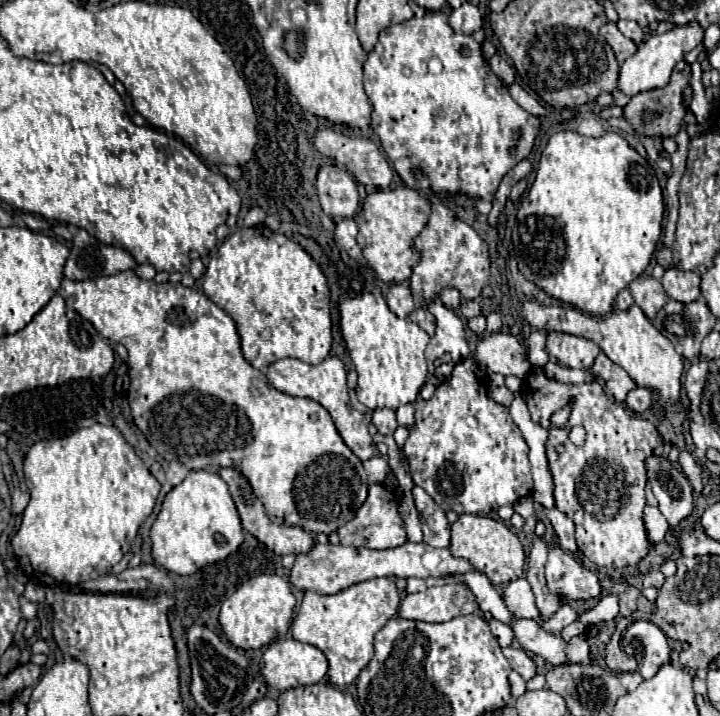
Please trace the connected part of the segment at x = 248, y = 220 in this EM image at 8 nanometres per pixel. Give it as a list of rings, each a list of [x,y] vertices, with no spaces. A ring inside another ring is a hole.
[[[253,207],[244,218],[245,227],[253,227],[263,224],[266,212],[260,207]]]

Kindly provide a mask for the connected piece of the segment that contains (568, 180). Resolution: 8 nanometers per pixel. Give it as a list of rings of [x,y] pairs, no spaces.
[[[558,131],[542,151],[534,185],[520,203],[518,223],[512,231],[514,253],[520,273],[542,287],[554,299],[570,303],[590,315],[612,311],[620,289],[628,287],[650,263],[662,233],[664,199],[654,169],[628,145],[628,141],[608,131],[602,137],[584,137],[576,131]]]

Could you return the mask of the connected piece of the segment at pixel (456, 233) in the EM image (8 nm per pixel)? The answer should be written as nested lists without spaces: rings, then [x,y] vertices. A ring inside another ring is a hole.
[[[432,203],[430,221],[418,235],[416,249],[420,251],[420,263],[412,271],[410,287],[422,299],[436,299],[440,289],[446,285],[460,289],[464,299],[478,299],[482,287],[488,285],[490,257],[486,243],[470,225],[458,221],[454,213],[442,203]]]

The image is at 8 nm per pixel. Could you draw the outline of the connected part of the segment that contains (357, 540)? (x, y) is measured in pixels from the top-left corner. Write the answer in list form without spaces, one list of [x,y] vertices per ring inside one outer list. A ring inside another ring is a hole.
[[[384,483],[370,485],[366,501],[356,511],[354,519],[338,529],[338,537],[340,537],[340,545],[368,547],[368,549],[392,549],[392,547],[404,545],[406,543],[406,529],[404,529],[404,521],[398,513],[396,489],[388,487]]]

